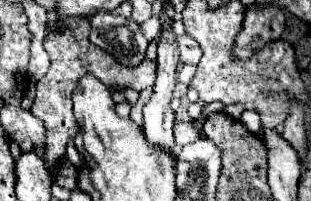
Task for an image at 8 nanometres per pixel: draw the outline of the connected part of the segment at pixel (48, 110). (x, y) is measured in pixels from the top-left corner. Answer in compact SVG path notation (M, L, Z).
M76 19L76 21L68 21L68 29L60 29L60 33L56 33L56 29L48 29L48 35L44 39L44 49L50 55L50 69L36 83L36 99L30 111L34 117L42 119L44 127L48 129L46 159L50 165L66 153L66 143L76 135L78 125L72 115L72 91L82 75L92 73L100 77L100 81L108 87L118 85L122 89L132 87L136 91L142 91L144 87L152 87L156 81L156 61L146 59L138 69L122 67L110 53L92 45L88 41L88 33L90 33L90 19Z

